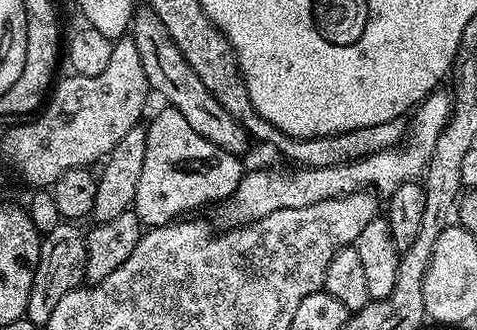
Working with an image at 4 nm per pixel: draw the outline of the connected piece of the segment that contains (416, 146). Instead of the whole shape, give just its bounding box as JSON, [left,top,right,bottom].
[220,88,454,226]

